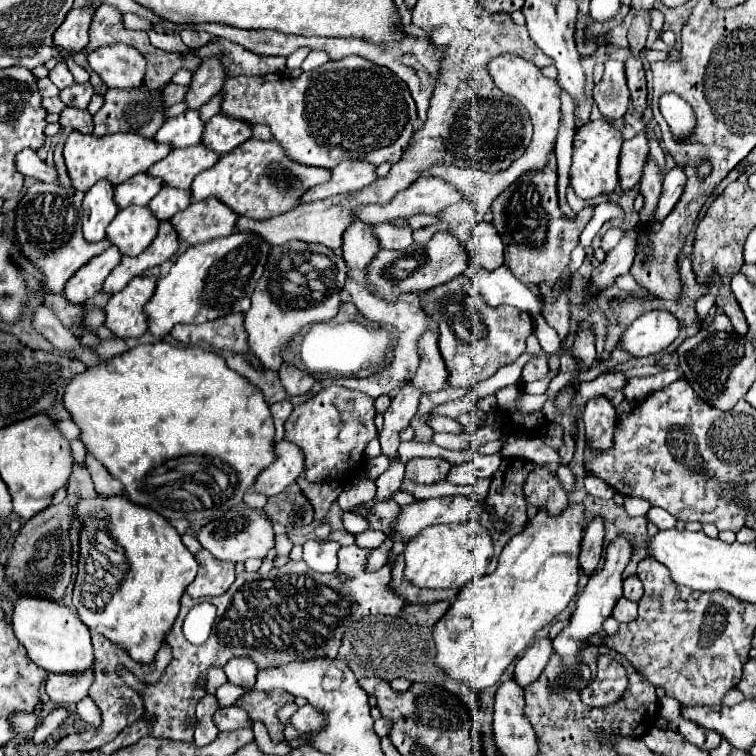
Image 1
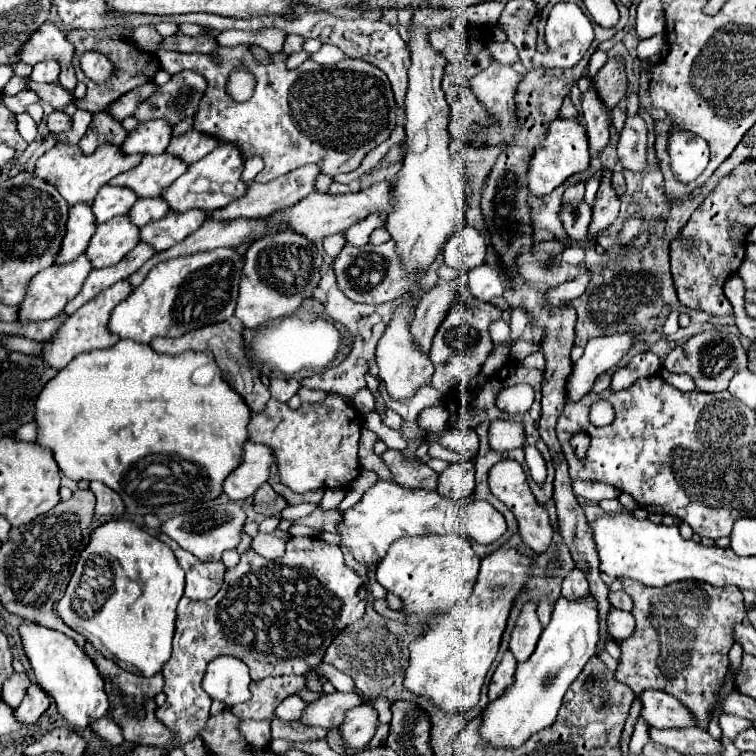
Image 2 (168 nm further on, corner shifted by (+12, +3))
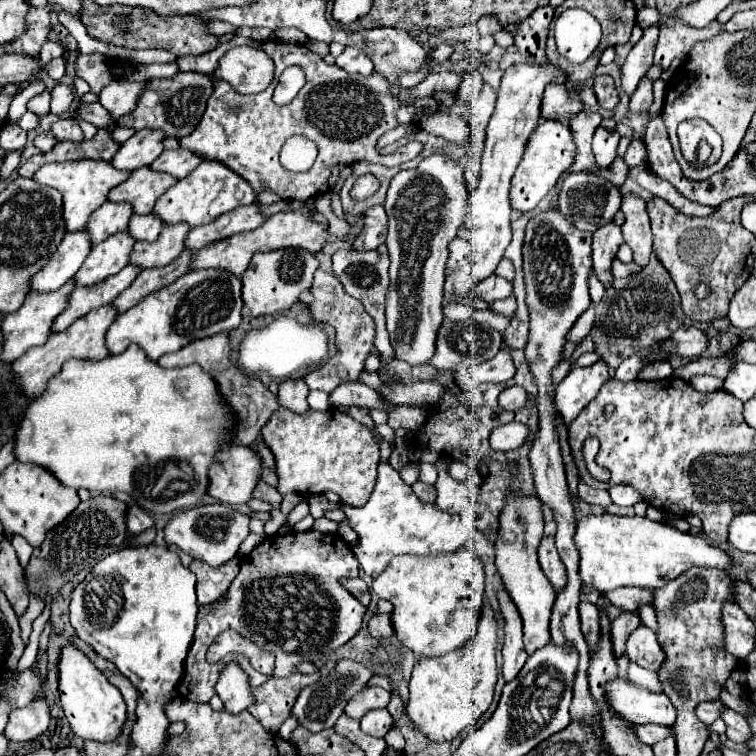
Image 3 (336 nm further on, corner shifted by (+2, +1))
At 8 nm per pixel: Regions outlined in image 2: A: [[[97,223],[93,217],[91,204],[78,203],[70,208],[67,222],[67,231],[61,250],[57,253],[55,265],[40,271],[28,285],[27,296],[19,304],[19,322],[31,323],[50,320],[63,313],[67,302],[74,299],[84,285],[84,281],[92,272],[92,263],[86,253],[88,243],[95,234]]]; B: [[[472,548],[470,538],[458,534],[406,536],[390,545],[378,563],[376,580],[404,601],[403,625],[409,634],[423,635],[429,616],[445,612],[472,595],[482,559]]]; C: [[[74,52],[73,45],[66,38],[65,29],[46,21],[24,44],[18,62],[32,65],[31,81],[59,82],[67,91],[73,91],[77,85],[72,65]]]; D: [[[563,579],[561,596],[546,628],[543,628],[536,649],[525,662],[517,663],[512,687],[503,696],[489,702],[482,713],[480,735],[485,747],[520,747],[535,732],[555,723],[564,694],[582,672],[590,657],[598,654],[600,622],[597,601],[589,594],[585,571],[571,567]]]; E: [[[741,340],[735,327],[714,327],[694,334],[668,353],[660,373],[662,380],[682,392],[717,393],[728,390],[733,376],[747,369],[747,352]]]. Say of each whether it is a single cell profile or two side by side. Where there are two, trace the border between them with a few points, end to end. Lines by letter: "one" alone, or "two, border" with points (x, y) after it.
A: two, border (84, 253), (80, 253), (74, 259), (69, 259), (66, 262), (56, 263)
B: one
C: two, border (32, 66), (45, 58), (53, 59), (60, 68), (59, 81)
D: two, border (588, 593), (577, 598), (561, 596)
E: two, border (662, 368), (667, 371), (686, 373), (693, 382), (695, 390)

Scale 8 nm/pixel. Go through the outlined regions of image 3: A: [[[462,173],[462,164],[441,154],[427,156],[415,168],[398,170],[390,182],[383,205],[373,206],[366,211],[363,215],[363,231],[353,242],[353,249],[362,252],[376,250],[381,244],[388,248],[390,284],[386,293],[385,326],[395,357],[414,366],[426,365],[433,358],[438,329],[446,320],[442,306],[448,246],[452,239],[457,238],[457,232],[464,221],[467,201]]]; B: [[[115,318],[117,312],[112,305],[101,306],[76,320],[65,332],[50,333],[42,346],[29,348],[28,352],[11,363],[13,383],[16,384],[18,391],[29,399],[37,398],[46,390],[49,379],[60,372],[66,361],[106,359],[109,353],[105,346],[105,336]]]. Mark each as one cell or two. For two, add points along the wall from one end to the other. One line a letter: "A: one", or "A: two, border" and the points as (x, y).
A: two, border (383, 205), (382, 207), (388, 221), (385, 243)
B: one

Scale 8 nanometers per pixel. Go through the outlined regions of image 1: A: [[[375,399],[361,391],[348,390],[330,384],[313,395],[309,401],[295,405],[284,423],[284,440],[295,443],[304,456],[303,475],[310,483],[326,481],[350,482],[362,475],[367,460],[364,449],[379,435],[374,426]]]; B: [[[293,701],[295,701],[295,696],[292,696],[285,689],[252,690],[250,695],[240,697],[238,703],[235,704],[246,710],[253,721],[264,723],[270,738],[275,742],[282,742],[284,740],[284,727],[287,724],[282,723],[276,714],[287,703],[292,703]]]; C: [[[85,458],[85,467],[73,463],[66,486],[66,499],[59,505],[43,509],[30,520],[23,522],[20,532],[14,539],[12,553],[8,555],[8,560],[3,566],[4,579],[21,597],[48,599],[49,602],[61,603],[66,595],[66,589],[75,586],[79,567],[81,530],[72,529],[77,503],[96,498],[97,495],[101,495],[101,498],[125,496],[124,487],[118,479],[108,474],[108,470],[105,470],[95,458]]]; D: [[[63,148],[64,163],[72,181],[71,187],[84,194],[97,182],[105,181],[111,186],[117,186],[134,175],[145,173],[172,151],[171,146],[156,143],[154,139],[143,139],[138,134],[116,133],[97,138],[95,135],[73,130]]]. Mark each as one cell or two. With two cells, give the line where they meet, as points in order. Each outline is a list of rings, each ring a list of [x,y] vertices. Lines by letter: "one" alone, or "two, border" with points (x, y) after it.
A: one
B: one
C: two, border (85, 467), (91, 481), (97, 494)
D: one

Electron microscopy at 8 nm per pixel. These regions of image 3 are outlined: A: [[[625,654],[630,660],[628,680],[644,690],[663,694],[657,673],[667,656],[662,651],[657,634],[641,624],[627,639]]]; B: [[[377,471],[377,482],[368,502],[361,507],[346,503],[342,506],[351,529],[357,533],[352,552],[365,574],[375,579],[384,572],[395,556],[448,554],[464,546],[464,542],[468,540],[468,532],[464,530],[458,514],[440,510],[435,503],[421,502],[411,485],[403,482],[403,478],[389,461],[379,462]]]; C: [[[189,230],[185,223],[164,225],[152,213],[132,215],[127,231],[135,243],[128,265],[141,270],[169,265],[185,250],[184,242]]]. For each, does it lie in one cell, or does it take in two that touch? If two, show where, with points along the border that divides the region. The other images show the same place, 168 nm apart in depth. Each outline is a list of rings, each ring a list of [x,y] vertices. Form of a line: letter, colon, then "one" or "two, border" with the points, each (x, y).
A: two, border (630, 662), (635, 662), (646, 669), (657, 672)
B: one
C: two, border (164, 225), (155, 240), (150, 242), (135, 241)

